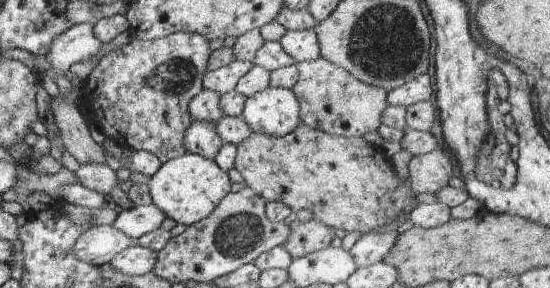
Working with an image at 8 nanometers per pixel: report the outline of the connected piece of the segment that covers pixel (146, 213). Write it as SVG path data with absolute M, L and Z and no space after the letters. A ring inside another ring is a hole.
M155 204L136 205L118 214L112 226L137 241L141 236L159 229L165 219L165 212L159 210Z

